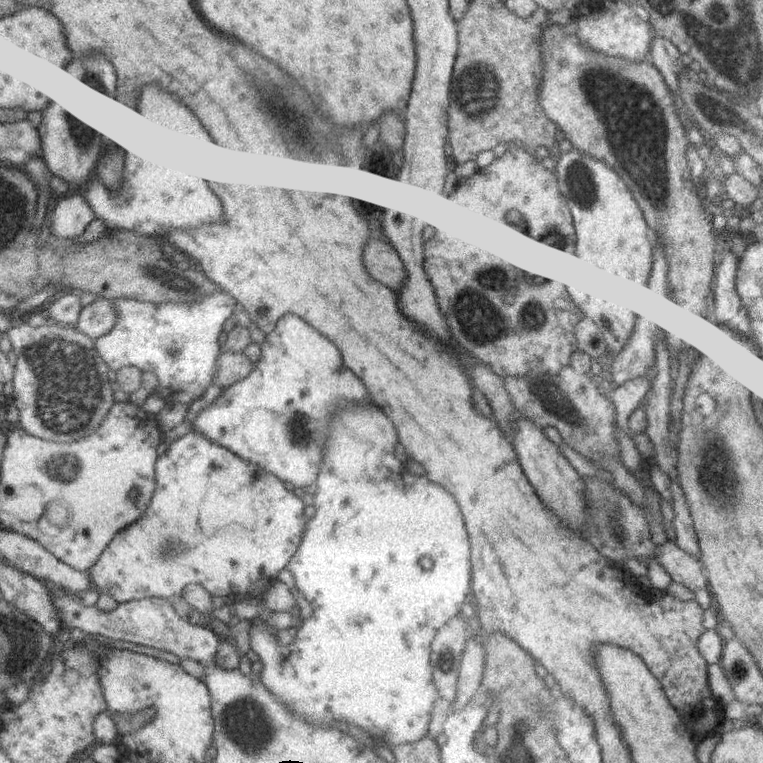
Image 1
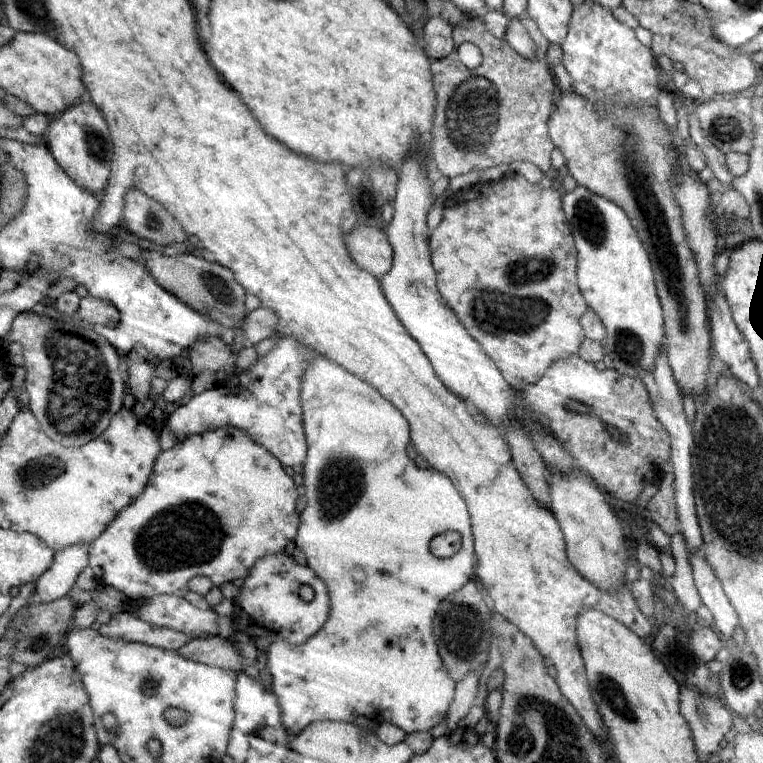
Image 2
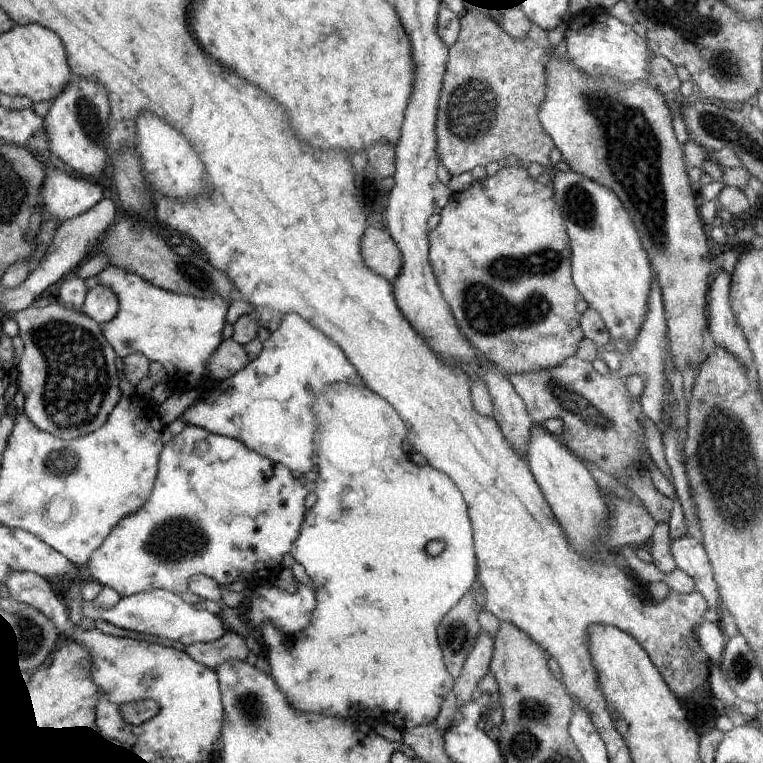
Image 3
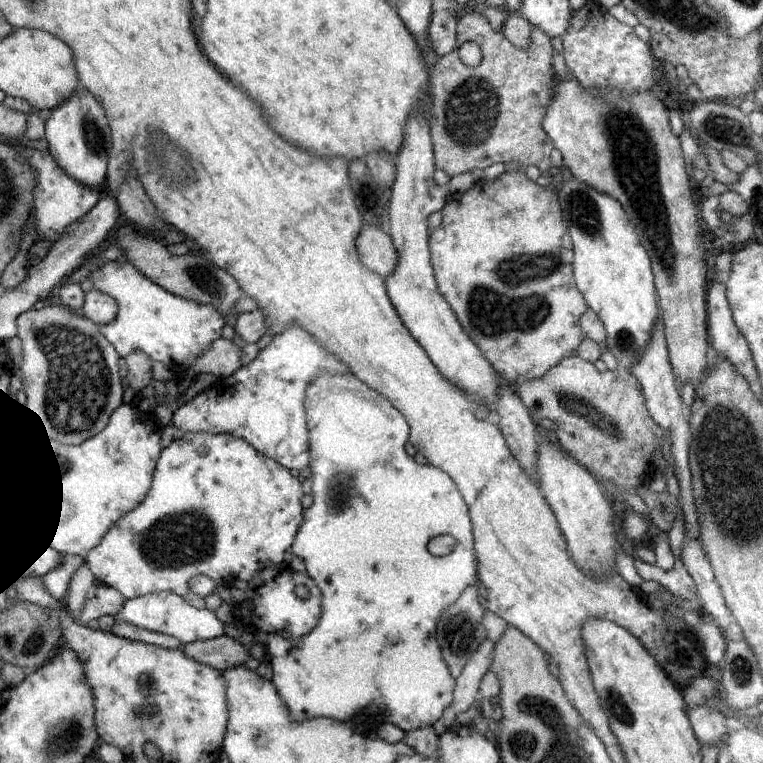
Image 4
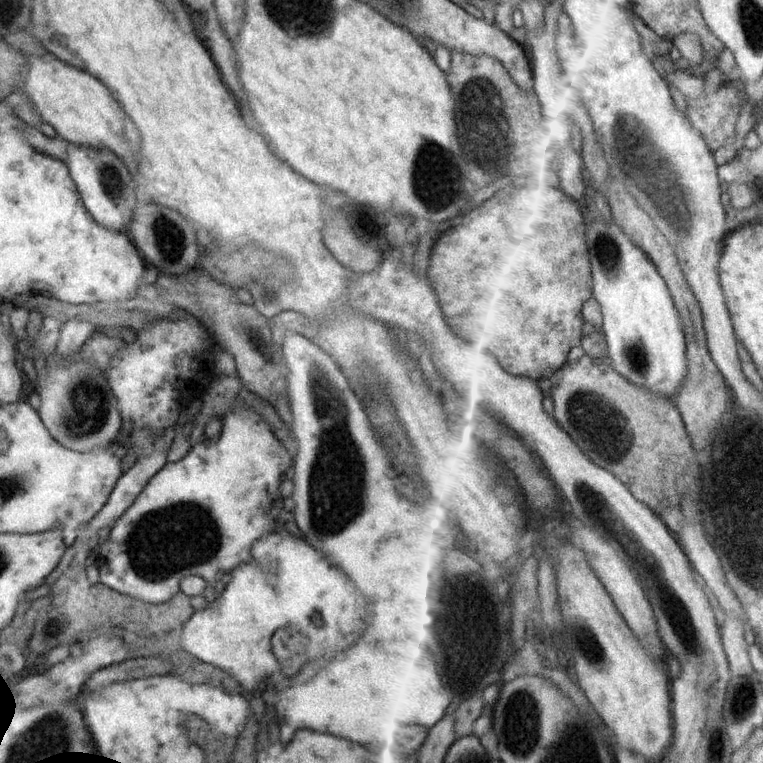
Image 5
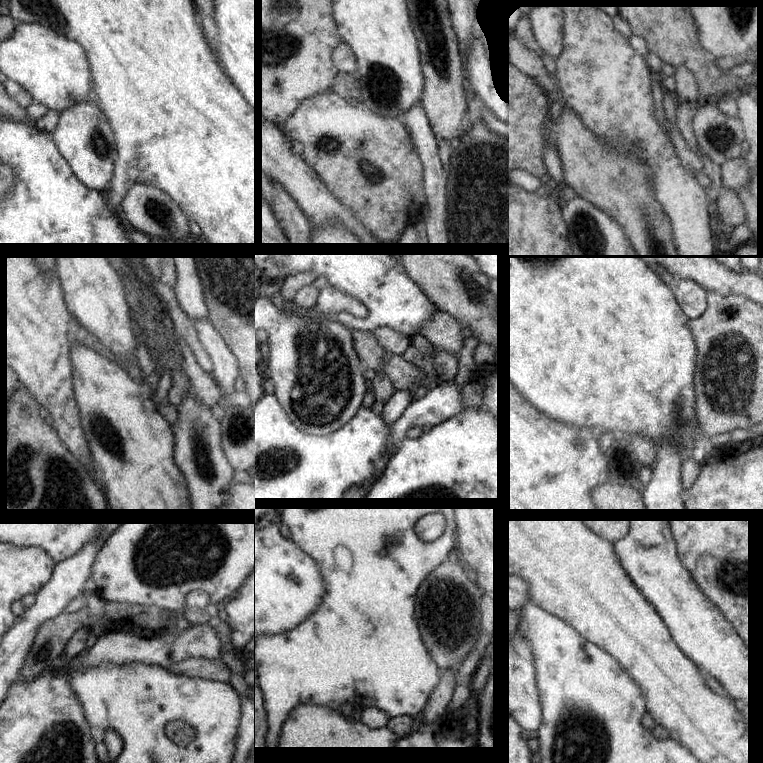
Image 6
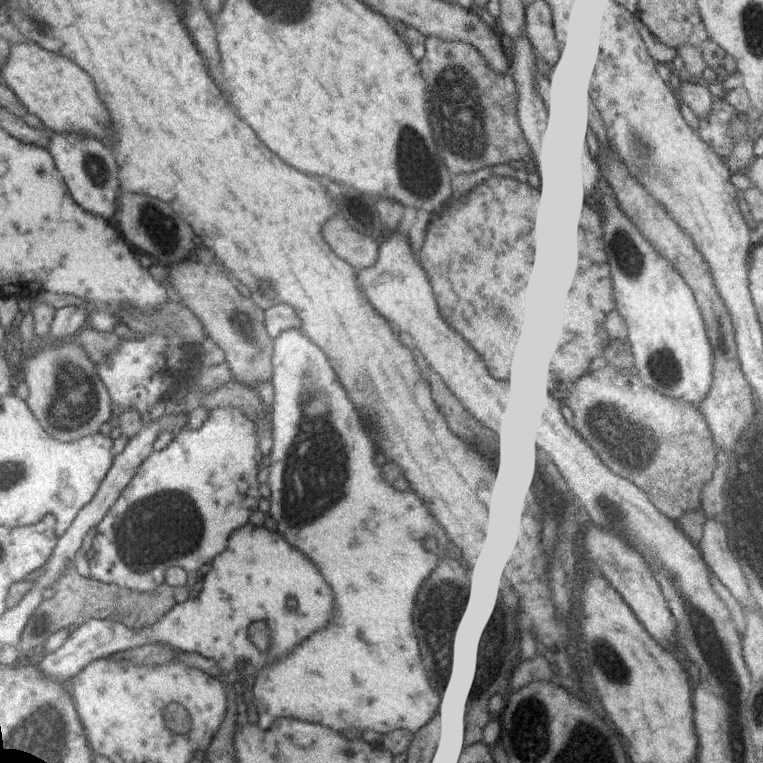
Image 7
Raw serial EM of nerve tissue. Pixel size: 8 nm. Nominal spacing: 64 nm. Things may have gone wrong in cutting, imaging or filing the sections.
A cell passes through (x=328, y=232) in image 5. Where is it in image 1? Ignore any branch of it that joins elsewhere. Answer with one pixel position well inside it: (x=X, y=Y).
(x=382, y=259)

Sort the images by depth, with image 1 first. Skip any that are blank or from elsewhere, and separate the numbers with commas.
1, 3, 4, 2, 6, 7, 5

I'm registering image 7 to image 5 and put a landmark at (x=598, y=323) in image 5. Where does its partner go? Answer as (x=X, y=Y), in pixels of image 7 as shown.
(x=622, y=334)

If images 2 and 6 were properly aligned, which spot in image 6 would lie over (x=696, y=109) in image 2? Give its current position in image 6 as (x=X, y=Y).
(x=690, y=116)

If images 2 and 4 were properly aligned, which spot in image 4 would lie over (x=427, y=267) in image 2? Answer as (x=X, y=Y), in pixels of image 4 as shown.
(x=427, y=267)

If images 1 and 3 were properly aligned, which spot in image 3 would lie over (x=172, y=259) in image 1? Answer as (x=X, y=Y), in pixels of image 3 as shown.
(x=178, y=244)

